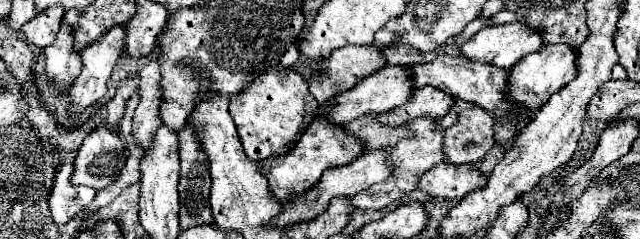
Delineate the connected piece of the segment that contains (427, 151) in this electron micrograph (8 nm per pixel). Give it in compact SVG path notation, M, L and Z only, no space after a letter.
M415 118L411 122L407 122L407 128L413 132L411 138L401 140L391 152L389 152L389 162L393 164L393 170L389 174L389 178L385 182L379 182L363 192L359 192L357 196L351 198L351 206L359 208L359 210L379 210L385 208L391 202L401 200L403 196L407 196L411 190L417 188L419 176L427 170L431 170L431 166L439 164L443 160L443 152L441 152L441 140L443 140L443 128L435 124L435 120L429 118Z

